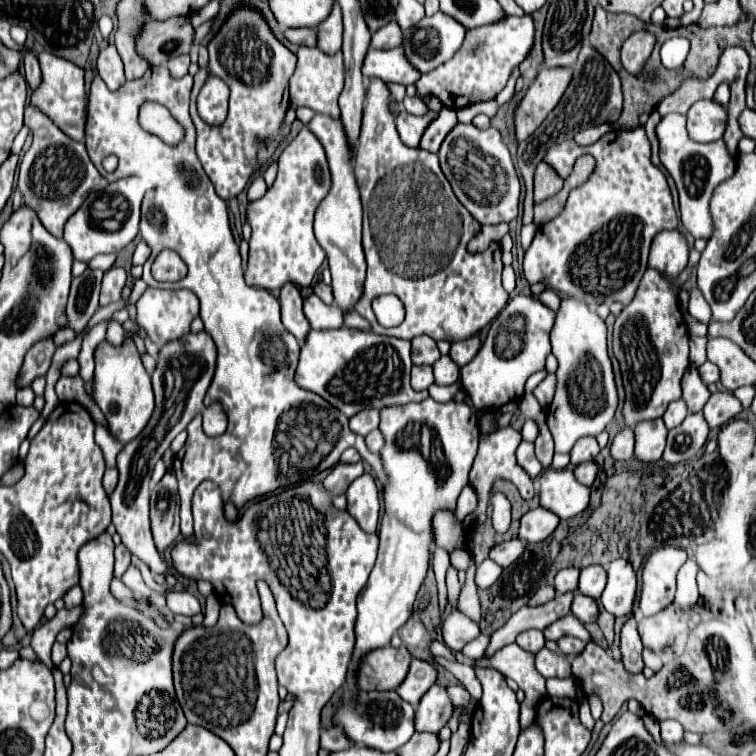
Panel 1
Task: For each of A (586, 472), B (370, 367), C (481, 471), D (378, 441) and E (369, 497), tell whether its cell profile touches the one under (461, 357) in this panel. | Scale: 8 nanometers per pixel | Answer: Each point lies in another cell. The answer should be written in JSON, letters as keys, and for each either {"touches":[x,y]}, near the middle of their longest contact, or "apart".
{"A":"apart","B":"apart","C":"apart","D":"apart","E":"apart"}

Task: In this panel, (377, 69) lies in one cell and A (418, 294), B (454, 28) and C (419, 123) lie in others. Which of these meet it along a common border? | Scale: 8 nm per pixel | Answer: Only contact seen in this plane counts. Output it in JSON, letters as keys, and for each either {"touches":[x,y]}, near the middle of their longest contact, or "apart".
{"A":{"touches":[377,77]},"B":{"touches":[410,61]},"C":"apart"}

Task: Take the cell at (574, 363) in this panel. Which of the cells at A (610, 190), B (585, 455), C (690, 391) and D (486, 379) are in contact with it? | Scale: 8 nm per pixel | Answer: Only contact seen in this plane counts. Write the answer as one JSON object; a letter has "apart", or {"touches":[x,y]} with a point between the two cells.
{"A":{"touches":[579,299]},"B":{"touches":[578,440]},"C":"apart","D":{"touches":[550,333]}}

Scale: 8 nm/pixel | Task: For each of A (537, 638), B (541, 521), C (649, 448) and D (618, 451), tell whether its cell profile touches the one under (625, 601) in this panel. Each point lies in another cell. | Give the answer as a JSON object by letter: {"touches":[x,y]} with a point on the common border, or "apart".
{"A":"apart","B":"apart","C":"apart","D":"apart"}

